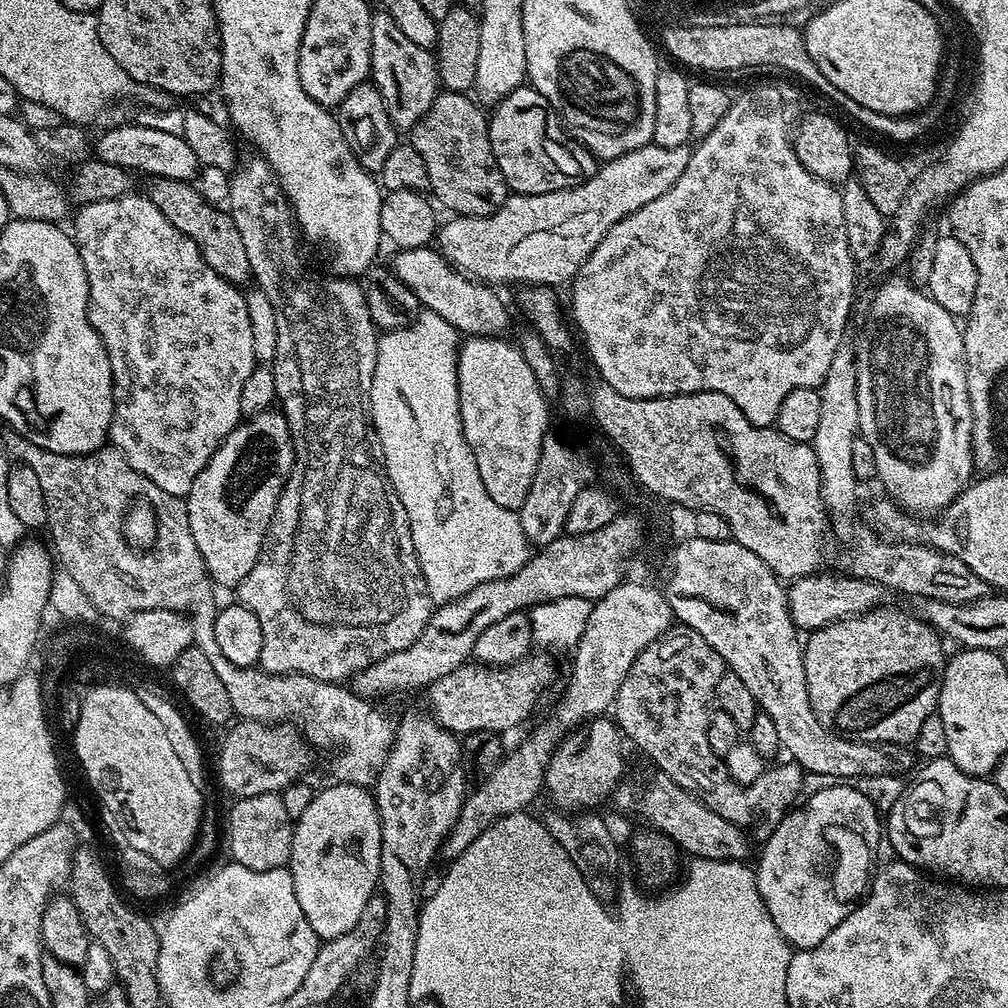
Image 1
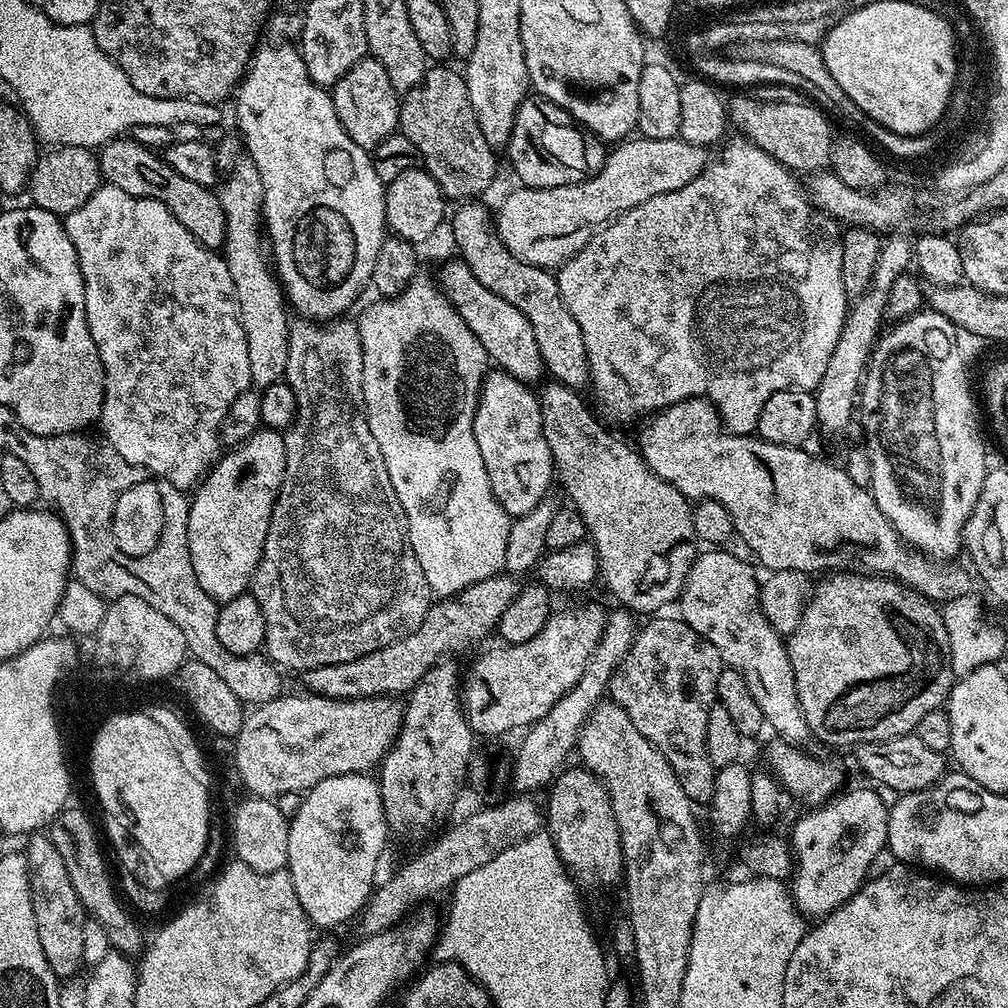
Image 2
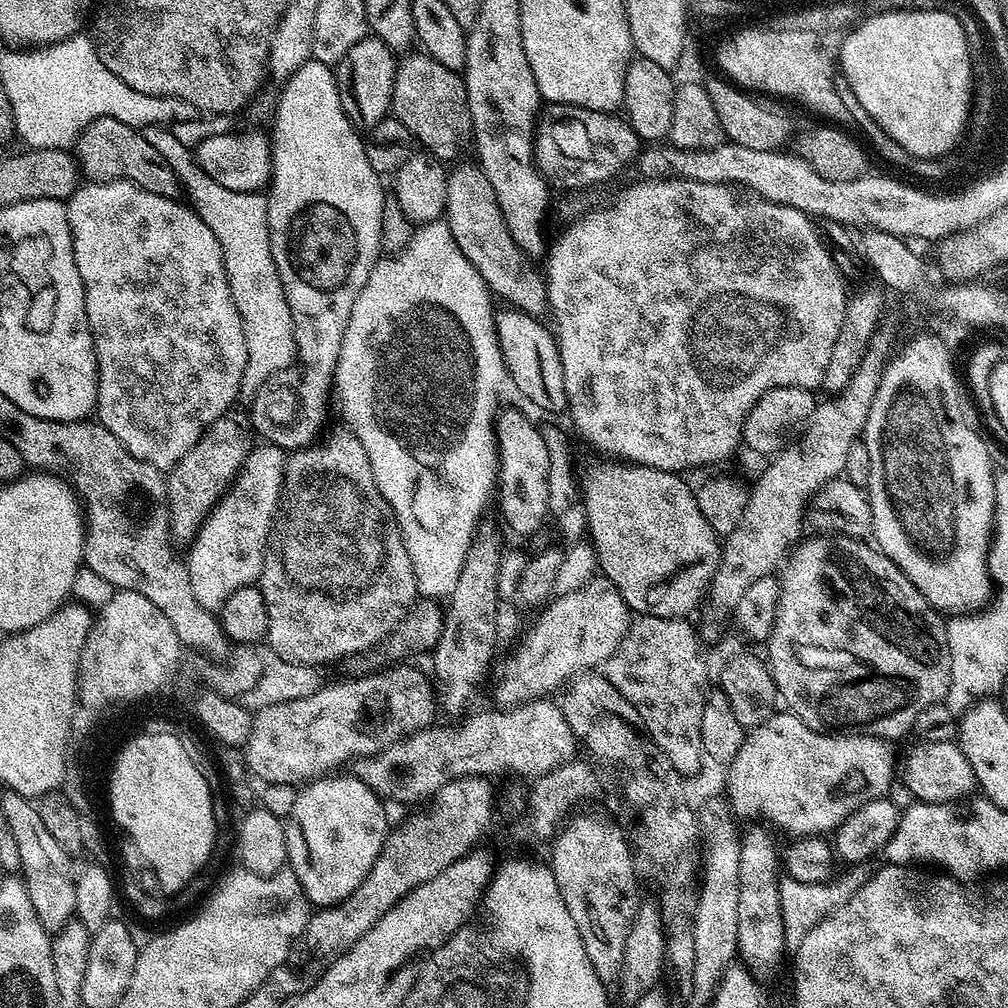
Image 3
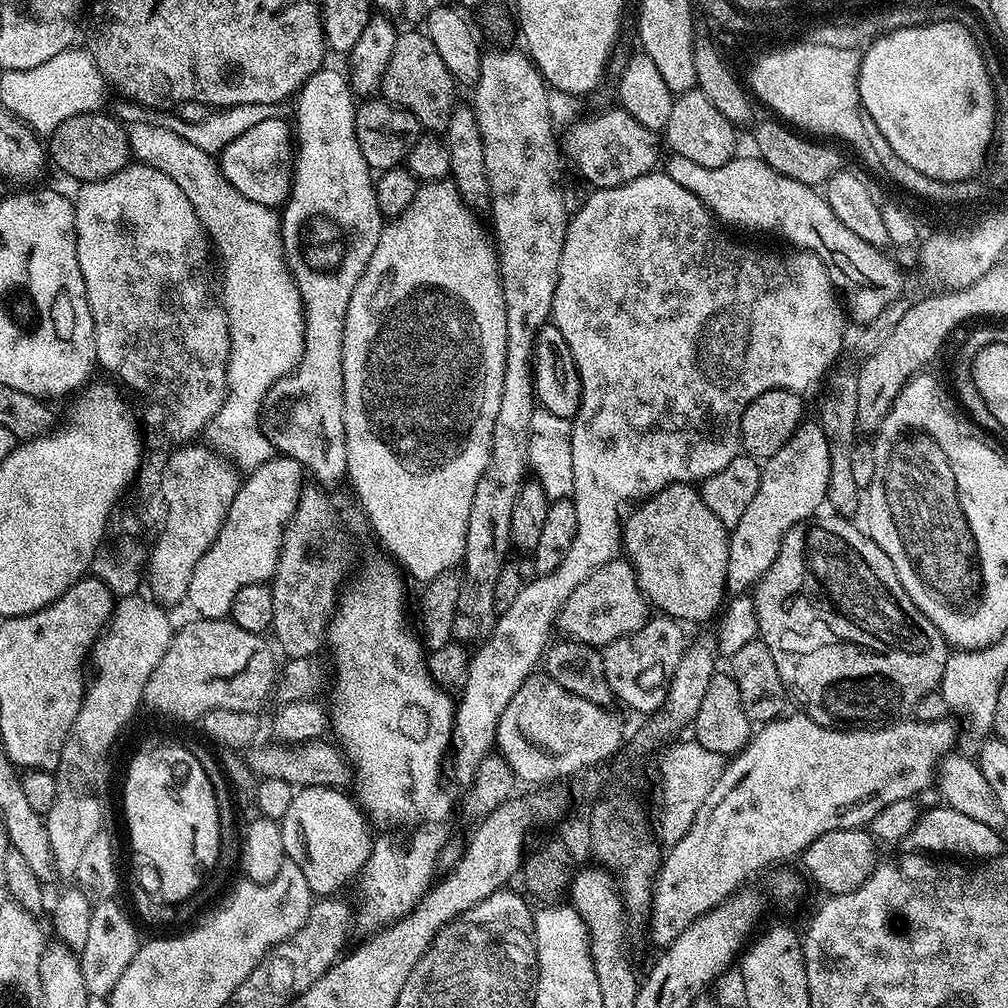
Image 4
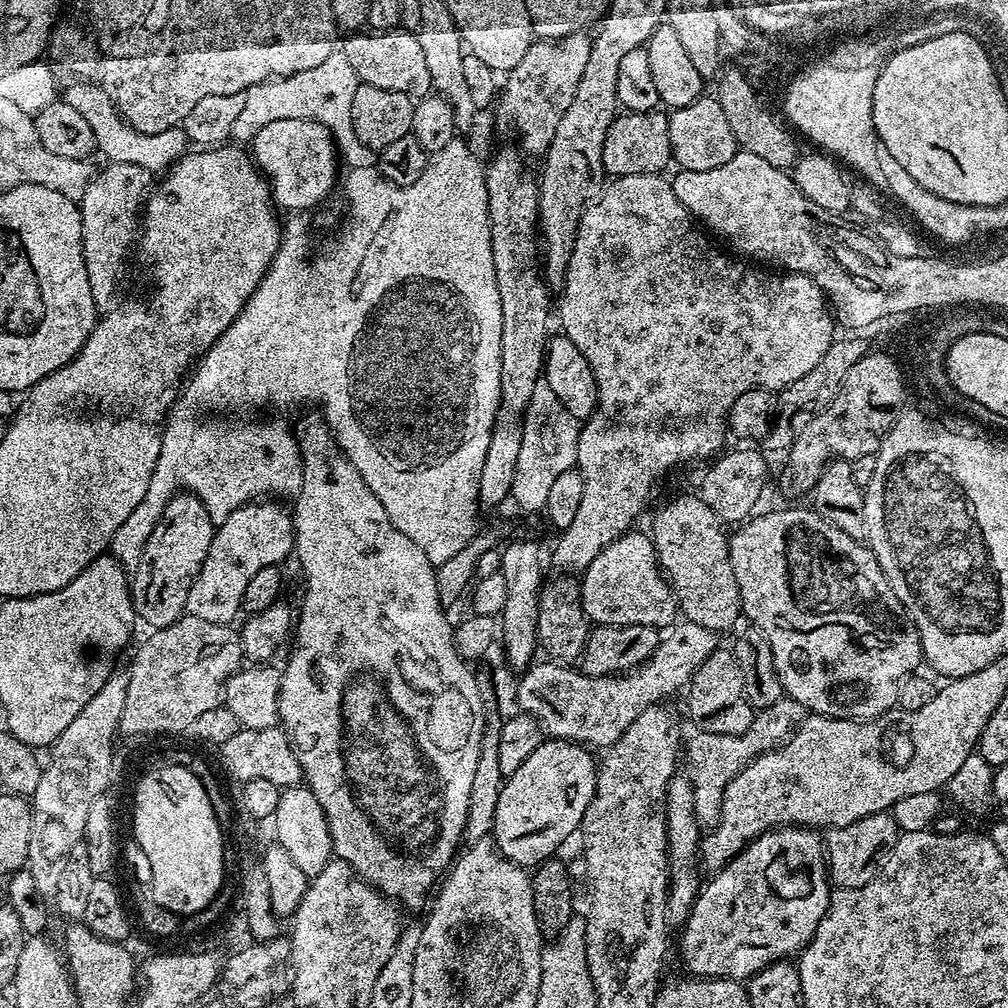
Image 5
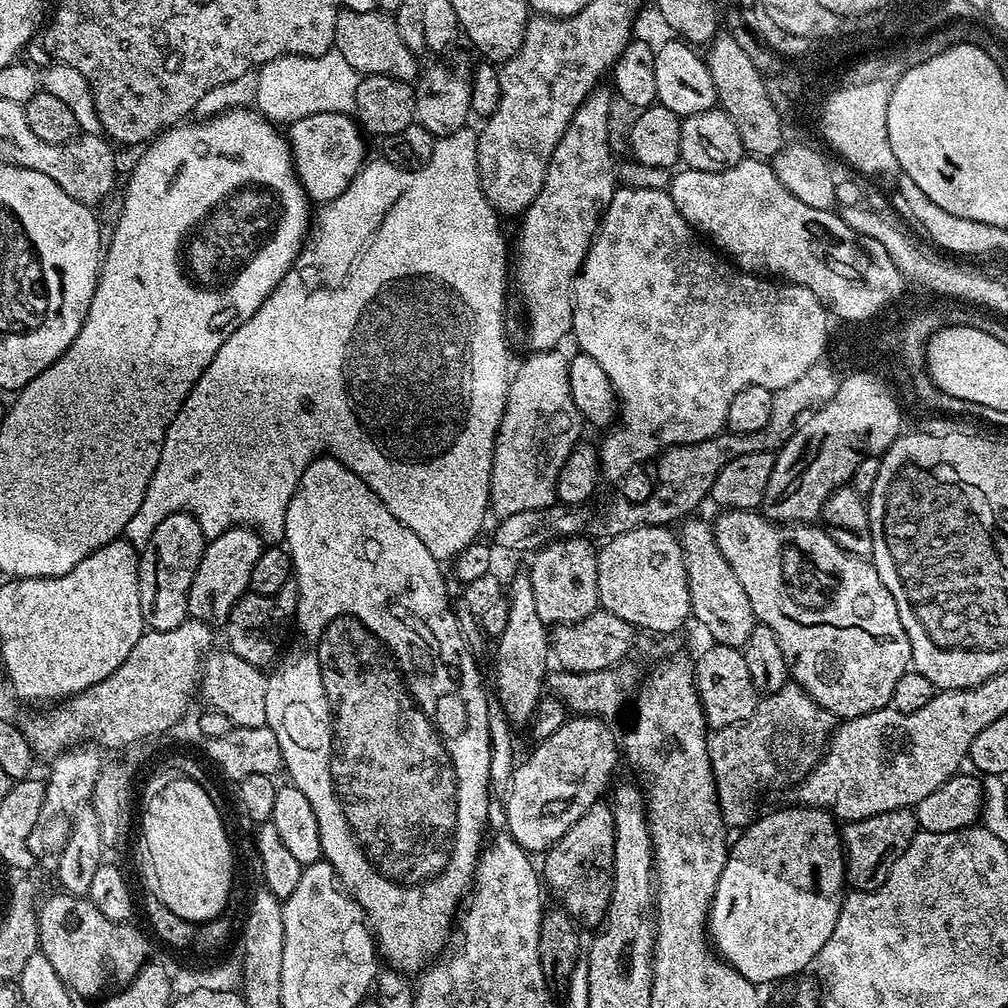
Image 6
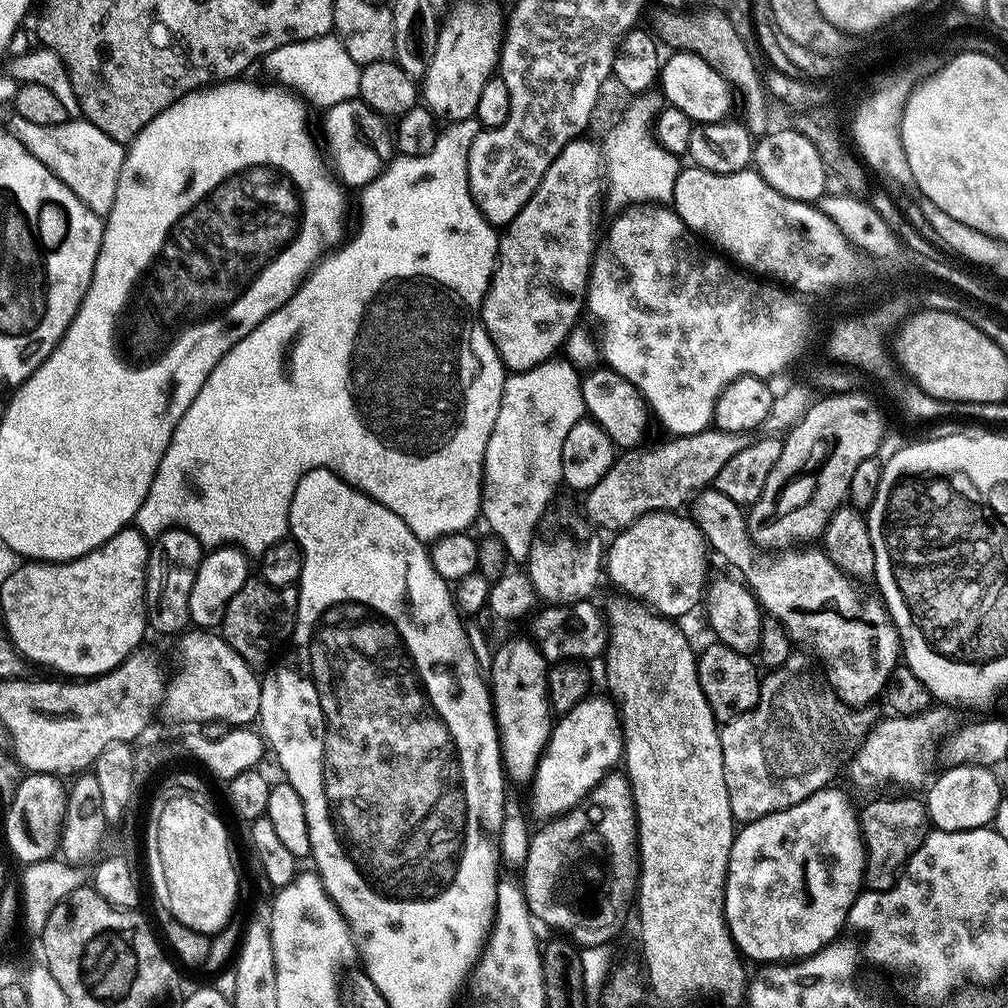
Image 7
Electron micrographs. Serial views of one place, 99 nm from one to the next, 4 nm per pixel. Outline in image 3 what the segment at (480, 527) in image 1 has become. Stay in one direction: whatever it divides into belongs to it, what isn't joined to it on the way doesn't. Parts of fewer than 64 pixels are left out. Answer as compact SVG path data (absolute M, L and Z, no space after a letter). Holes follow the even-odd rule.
M447 223L422 224L413 231L410 242L401 252L377 260L374 270L370 270L370 278L366 278L366 286L362 286L362 294L354 298L354 306L350 310L350 318L344 331L344 345L338 365L338 388L339 391L340 388L344 391L344 422L358 438L358 442L362 442L366 458L370 458L370 470L374 470L374 482L378 482L382 498L386 498L400 524L400 533L414 566L416 590L424 598L447 598L452 595L458 582L458 574L462 574L462 566L466 562L472 540L476 537L476 530L485 515L484 507L488 504L488 495L491 492L493 495L494 485L498 480L495 426L498 409L501 407L500 391L508 380L508 367L504 365L502 350L496 337L496 318L492 303L494 297L488 291L486 282L482 282L482 274L478 274L470 258L466 258L466 254L458 250L458 242L454 242Z

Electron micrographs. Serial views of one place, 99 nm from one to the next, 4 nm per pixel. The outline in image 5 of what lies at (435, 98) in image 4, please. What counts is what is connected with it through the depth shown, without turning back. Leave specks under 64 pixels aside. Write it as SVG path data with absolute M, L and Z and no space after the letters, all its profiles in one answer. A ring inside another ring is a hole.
M399 26L388 31L356 30L345 36L348 37L345 40L343 37L342 51L346 62L354 66L354 74L361 84L382 86L382 90L398 90L413 98L433 91L430 70L422 54L422 42L415 31Z

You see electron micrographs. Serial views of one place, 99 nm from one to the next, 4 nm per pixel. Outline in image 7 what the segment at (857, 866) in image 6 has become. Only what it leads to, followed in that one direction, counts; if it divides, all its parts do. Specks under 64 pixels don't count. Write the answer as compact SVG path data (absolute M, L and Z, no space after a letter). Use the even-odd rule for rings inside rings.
M884 796L881 800L872 800L865 808L859 809L860 833L864 836L864 882L869 892L885 892L896 884L896 878L904 870L904 865L922 846L928 837L930 825L928 810L923 799L915 800L912 796Z

